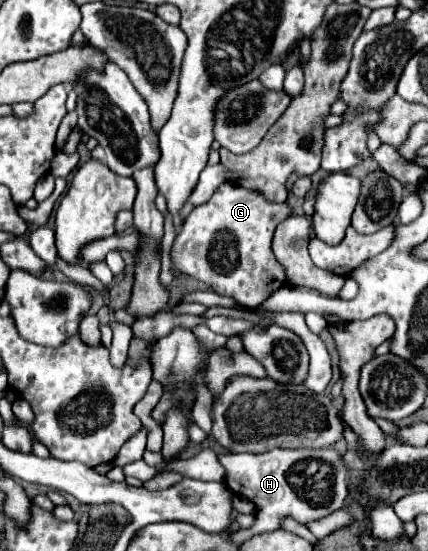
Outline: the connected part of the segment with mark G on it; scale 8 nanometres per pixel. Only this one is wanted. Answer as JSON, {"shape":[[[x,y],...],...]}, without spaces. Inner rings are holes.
{"shape":[[[224,184],[216,190],[216,194],[206,204],[196,206],[186,218],[172,246],[172,268],[182,270],[184,274],[206,282],[218,294],[230,296],[238,300],[242,306],[248,306],[248,308],[258,306],[266,298],[270,298],[272,292],[276,292],[278,288],[286,284],[286,270],[272,252],[272,238],[274,238],[276,226],[284,222],[290,214],[292,214],[292,208],[286,202],[276,204],[266,200],[264,194],[258,190],[244,190],[242,186]]]}

